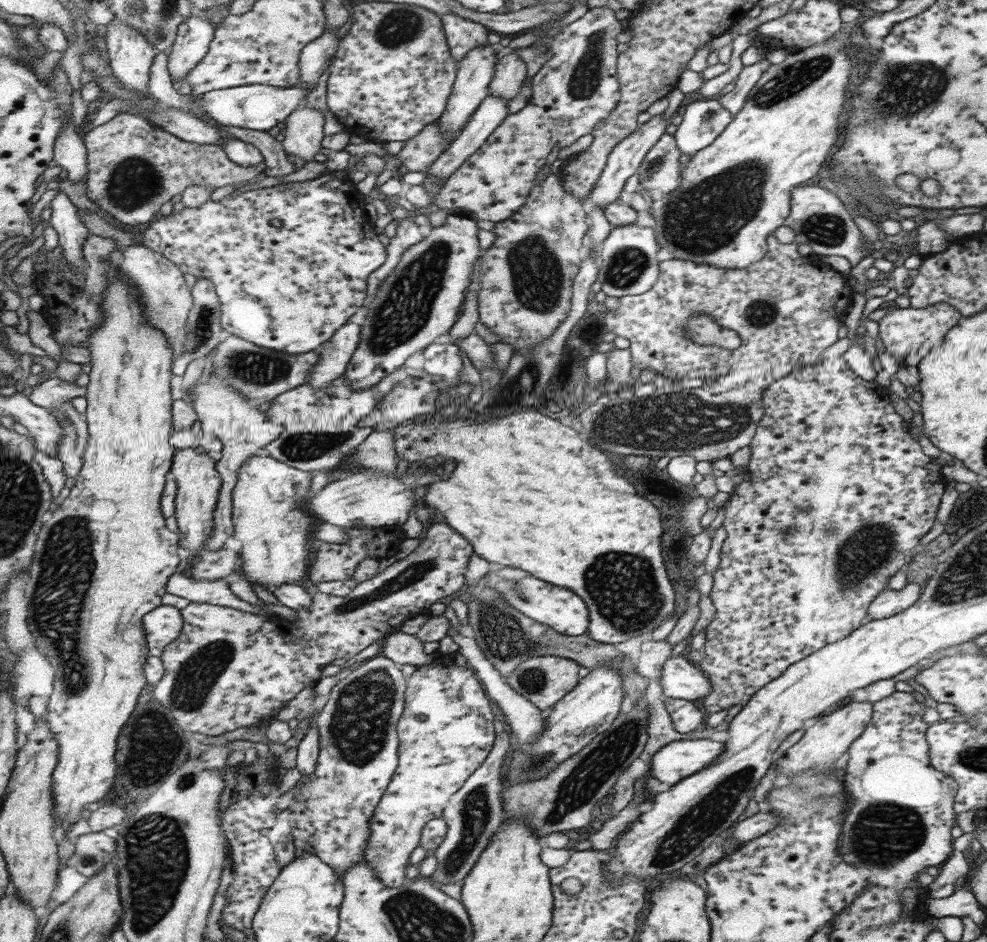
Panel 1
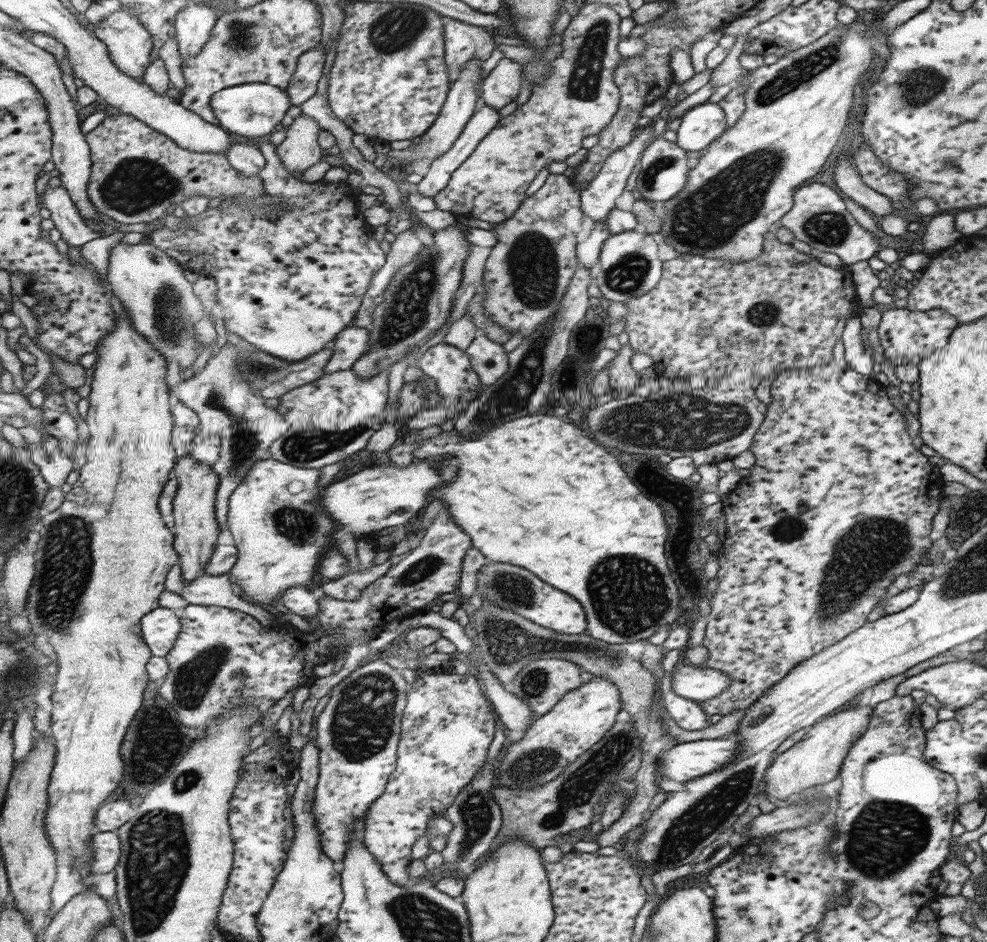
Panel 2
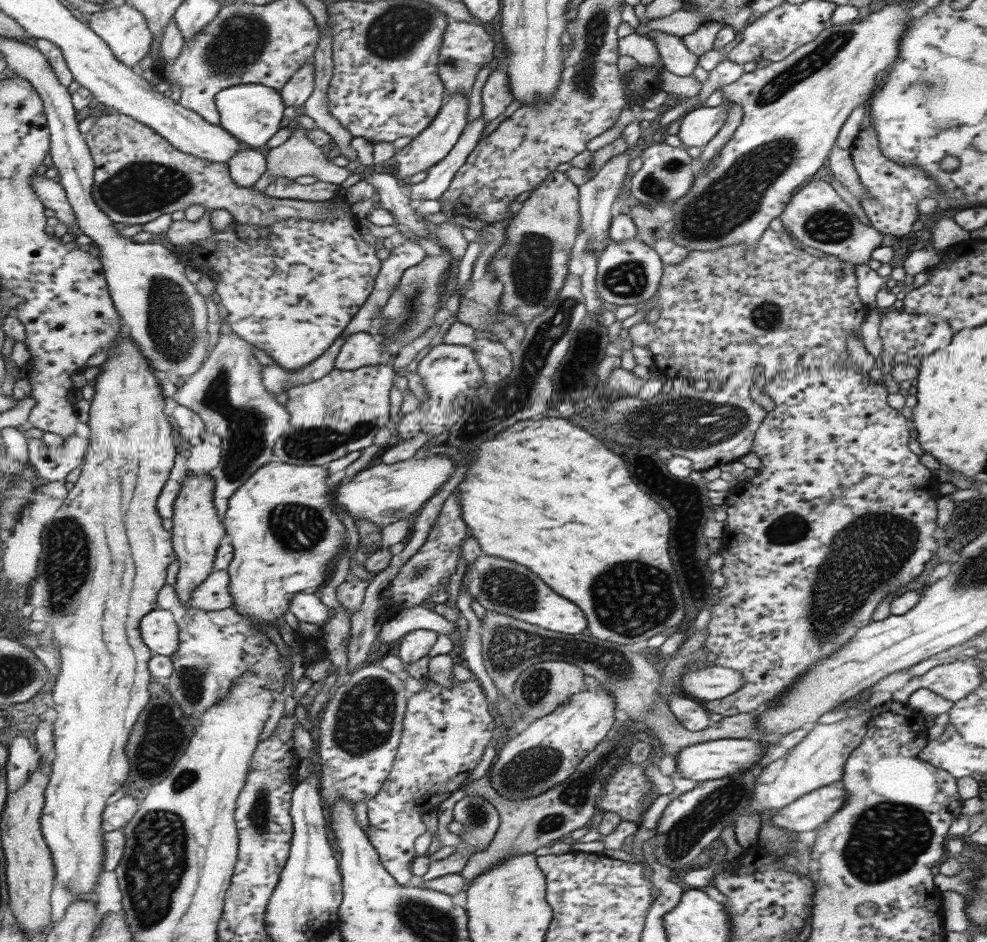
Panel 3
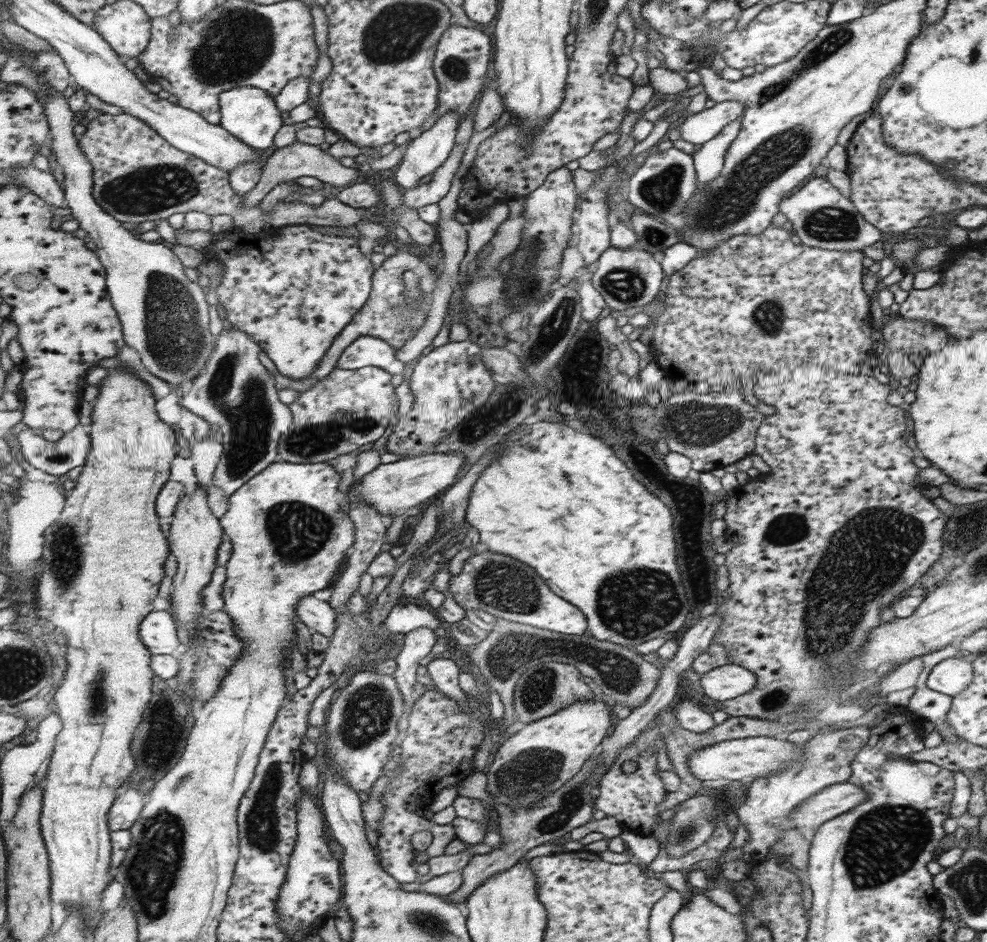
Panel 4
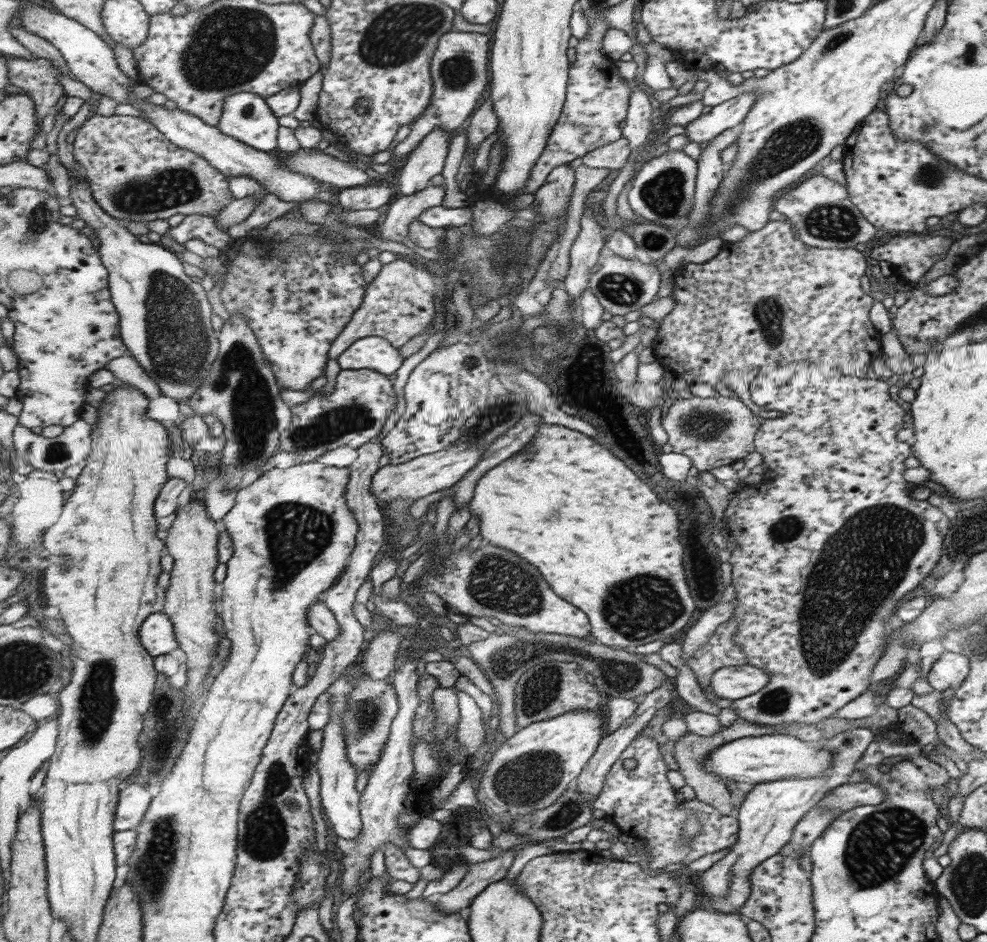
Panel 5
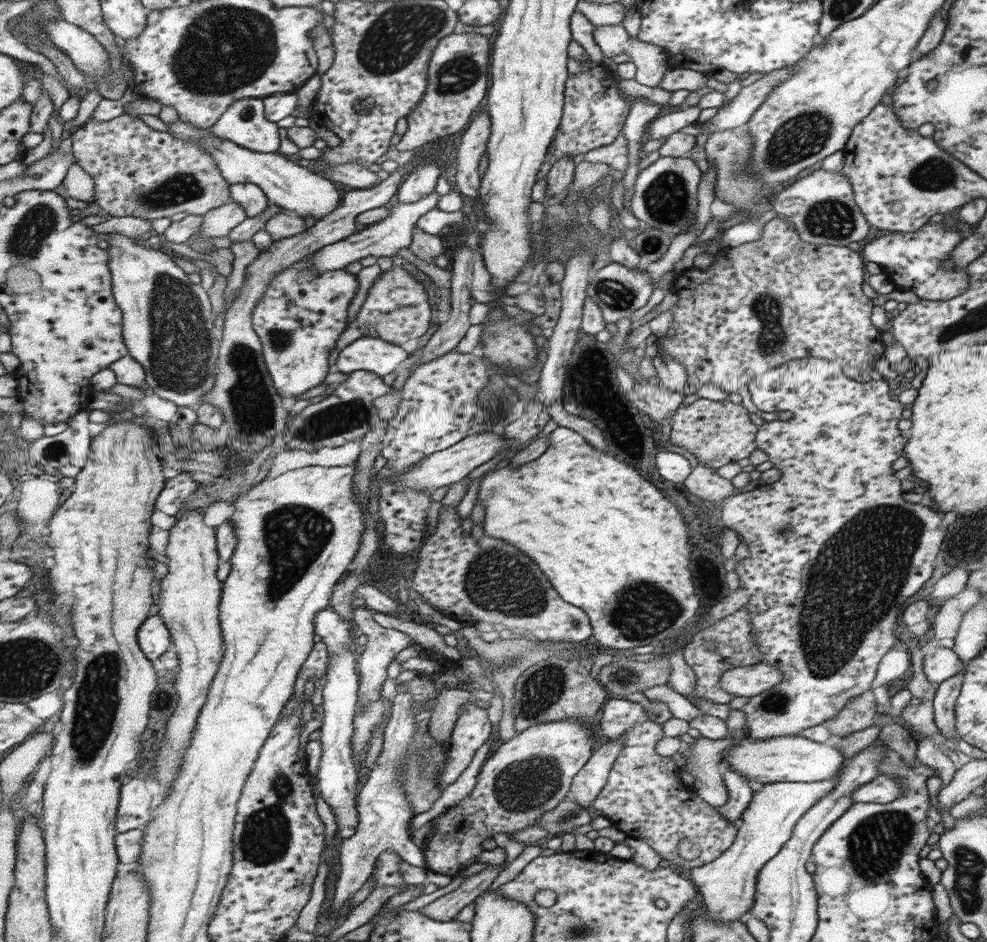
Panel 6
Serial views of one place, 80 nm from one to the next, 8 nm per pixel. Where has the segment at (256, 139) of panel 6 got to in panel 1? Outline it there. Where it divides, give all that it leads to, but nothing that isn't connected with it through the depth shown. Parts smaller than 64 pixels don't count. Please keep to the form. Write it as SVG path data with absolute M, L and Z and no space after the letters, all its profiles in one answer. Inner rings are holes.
M263 84L235 86L230 89L217 89L206 94L199 107L217 123L227 126L247 127L248 129L267 131L279 122L287 120L300 105L304 105L305 98L311 94L311 89L305 85L295 85L291 88L279 88Z

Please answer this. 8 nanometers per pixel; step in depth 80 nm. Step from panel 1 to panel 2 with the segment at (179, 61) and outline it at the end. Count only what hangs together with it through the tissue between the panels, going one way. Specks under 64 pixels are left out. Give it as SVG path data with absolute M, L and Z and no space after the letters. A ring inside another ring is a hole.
M191 2L178 14L176 40L182 62L198 56L205 48L219 16L207 3Z

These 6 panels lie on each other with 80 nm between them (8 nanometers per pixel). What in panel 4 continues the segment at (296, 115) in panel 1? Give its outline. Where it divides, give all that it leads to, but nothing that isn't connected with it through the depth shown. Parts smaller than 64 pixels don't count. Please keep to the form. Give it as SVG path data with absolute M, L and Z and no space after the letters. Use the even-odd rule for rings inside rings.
M297 138L294 143L276 149L268 156L266 165L262 171L262 179L253 190L250 190L245 195L246 200L244 200L244 205L246 207L259 205L267 196L267 193L271 192L279 183L293 181L296 178L301 178L301 176L313 176L323 183L342 186L343 188L368 179L358 168L343 166L339 159L328 154L327 150L323 151L319 146L304 143Z

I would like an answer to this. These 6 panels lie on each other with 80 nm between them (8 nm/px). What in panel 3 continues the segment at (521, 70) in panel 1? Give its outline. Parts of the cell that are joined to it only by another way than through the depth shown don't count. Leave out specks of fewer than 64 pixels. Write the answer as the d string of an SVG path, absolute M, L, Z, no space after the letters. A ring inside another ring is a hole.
M495 69L491 71L481 88L481 118L485 122L489 122L502 114L513 101L511 95L506 70Z

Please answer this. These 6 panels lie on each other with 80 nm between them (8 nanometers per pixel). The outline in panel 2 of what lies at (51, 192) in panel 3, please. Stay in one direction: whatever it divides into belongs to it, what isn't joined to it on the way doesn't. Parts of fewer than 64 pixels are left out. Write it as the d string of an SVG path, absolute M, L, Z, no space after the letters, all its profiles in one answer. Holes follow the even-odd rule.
M46 187L42 196L44 206L52 212L50 219L62 232L63 241L67 245L81 247L103 236L101 232L95 232L85 224L80 208L65 187Z

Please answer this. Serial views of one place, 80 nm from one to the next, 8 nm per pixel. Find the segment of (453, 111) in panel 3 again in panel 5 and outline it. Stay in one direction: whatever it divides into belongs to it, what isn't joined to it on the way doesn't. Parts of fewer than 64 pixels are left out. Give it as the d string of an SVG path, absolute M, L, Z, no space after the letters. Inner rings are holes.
M435 129L417 149L406 156L398 175L401 195L424 191L431 185L431 176L439 176L443 172L443 162L450 144L448 133L445 129Z

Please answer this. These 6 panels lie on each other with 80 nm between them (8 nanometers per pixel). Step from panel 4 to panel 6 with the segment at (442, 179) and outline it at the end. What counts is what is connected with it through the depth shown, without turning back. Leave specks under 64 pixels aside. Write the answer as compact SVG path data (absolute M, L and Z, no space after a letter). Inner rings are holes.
M433 191L427 196L424 196L420 201L412 203L394 202L393 210L390 217L385 218L381 222L368 226L360 233L353 233L349 238L336 244L329 244L321 251L315 252L312 255L312 269L318 271L330 271L337 269L344 269L349 266L349 262L357 262L361 258L367 256L395 256L401 248L410 248L414 241L414 230L417 227L419 219L431 210L438 208L440 196Z

